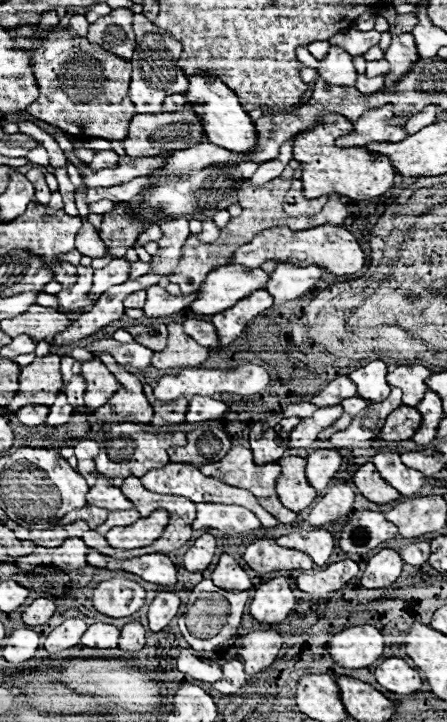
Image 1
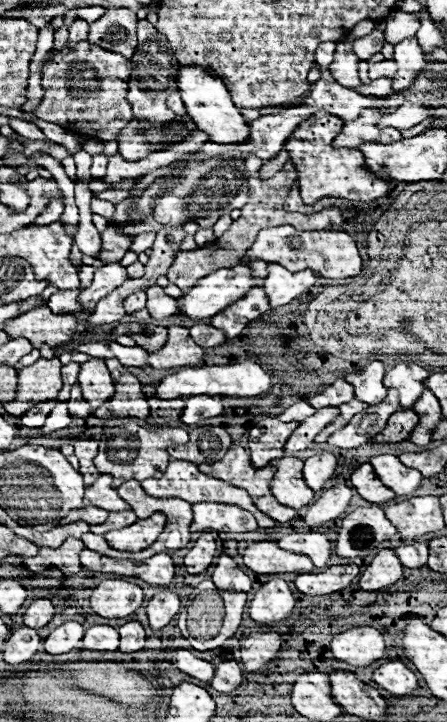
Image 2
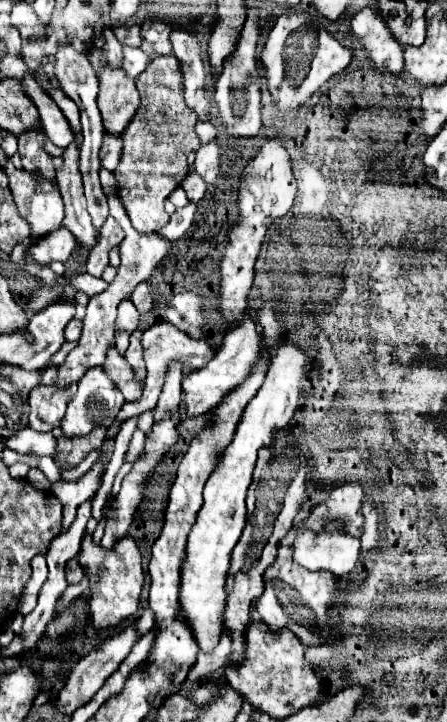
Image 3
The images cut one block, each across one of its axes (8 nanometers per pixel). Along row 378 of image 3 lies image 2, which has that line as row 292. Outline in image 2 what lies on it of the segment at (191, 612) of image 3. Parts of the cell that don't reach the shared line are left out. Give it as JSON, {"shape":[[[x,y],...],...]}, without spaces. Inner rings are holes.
{"shape":[[[268,264],[268,276],[264,278],[264,292],[270,308],[278,308],[290,304],[294,298],[304,294],[316,282],[316,274],[312,270],[288,272],[280,264]]]}

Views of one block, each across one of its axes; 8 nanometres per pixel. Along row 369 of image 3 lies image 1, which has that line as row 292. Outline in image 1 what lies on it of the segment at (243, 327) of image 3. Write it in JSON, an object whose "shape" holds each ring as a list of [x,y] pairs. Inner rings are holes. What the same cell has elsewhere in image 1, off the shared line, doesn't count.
{"shape":[[[220,266],[216,270],[212,270],[204,284],[200,286],[200,296],[190,304],[190,310],[194,314],[200,314],[200,316],[212,316],[212,314],[218,314],[218,312],[224,312],[226,308],[234,306],[238,300],[250,296],[254,290],[262,290],[266,286],[266,280],[270,280],[270,274],[266,274],[262,268],[254,268],[254,270],[246,270],[242,266]]]}

